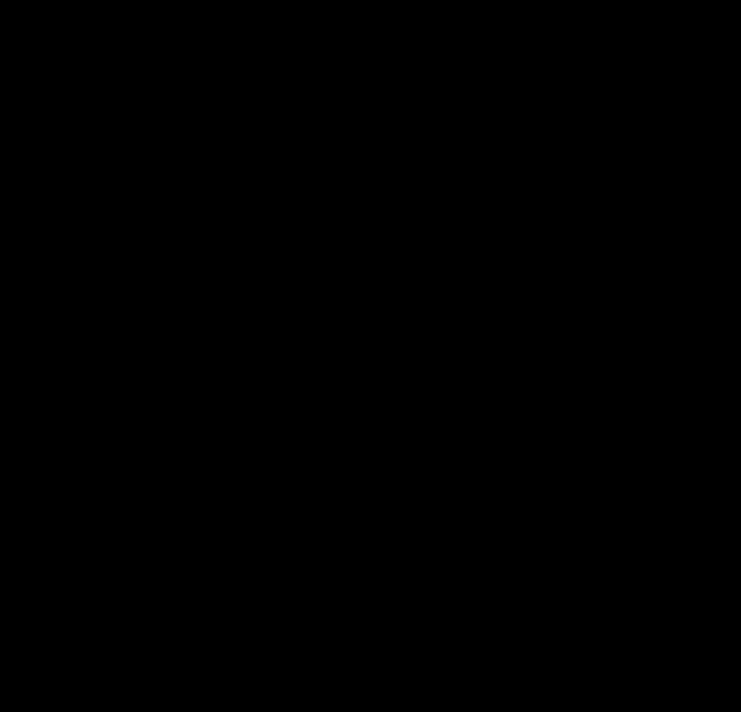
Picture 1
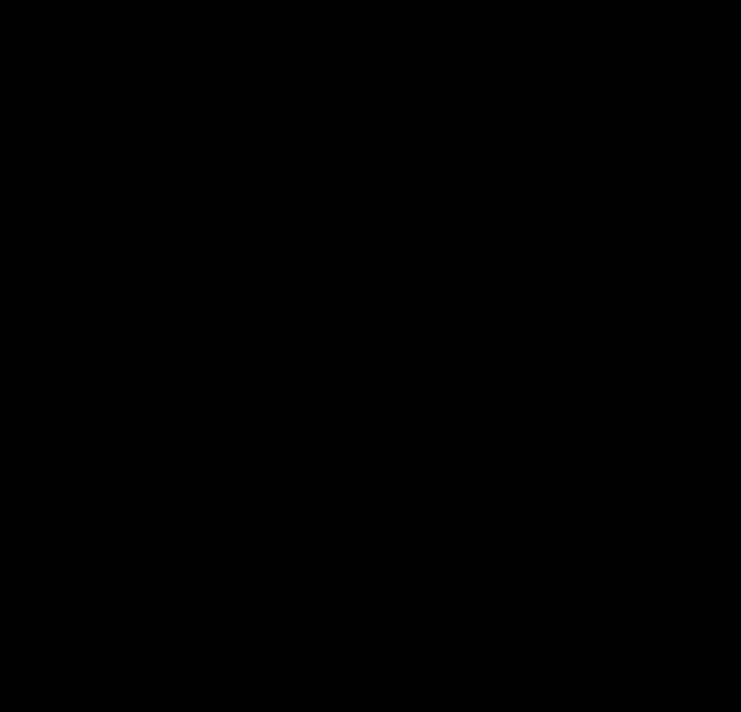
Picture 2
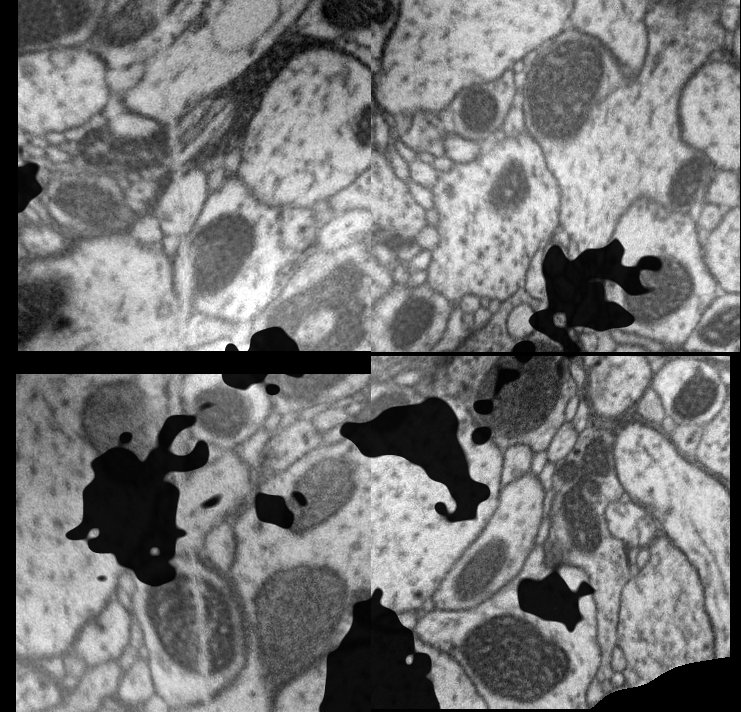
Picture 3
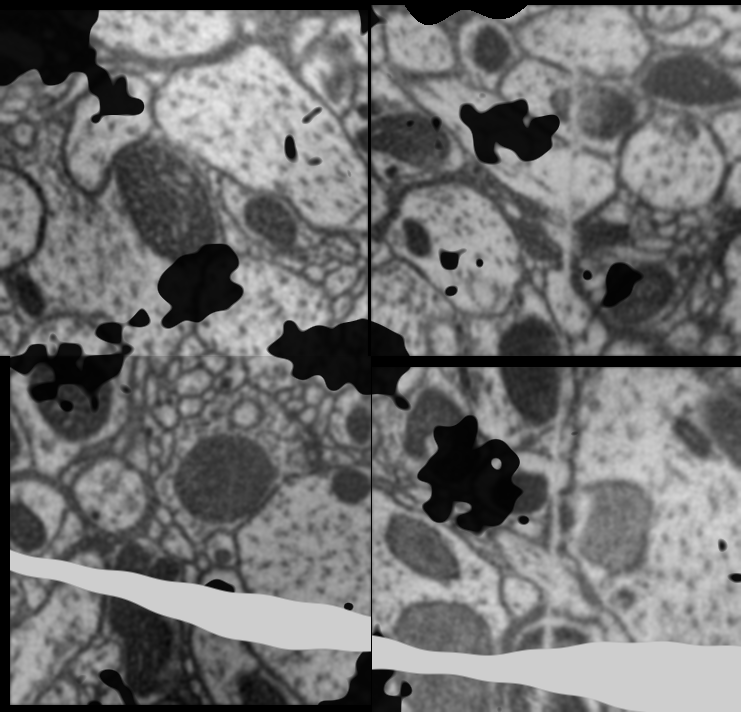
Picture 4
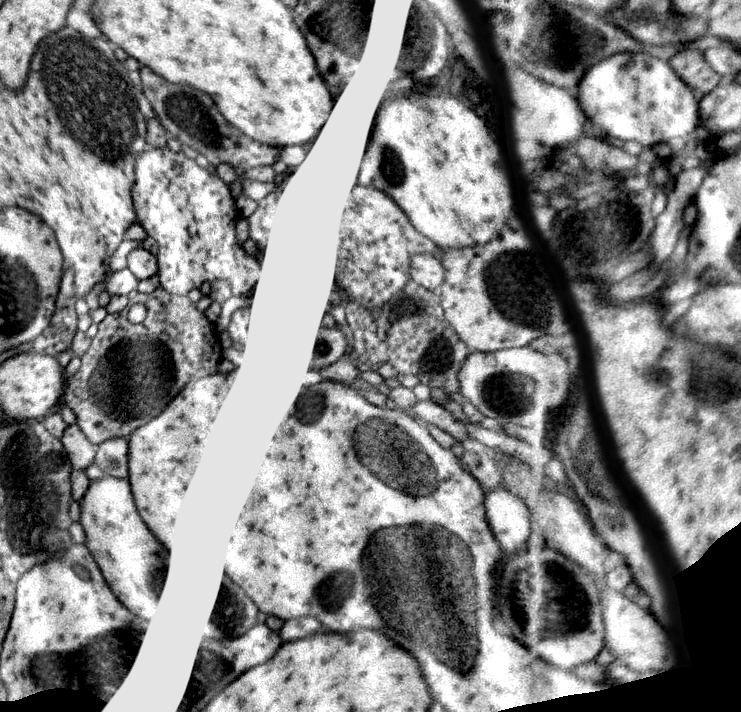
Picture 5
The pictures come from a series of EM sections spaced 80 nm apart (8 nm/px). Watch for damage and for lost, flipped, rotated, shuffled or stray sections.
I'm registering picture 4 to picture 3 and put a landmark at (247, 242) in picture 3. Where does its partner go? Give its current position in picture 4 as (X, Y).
(507, 343)

